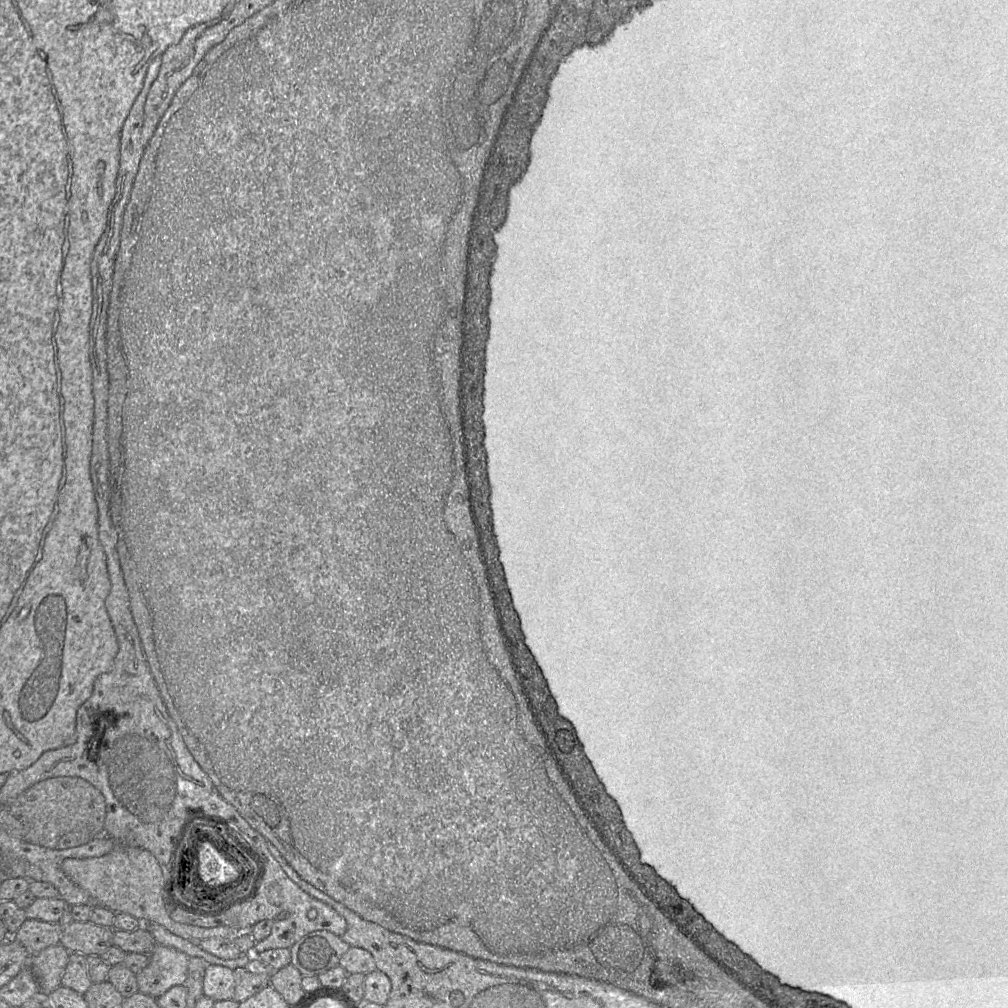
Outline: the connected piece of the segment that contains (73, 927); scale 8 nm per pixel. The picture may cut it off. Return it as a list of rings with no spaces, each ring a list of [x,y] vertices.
[[[90,920],[72,921],[62,930],[61,942],[70,953],[100,956],[112,946],[113,927],[100,926]]]

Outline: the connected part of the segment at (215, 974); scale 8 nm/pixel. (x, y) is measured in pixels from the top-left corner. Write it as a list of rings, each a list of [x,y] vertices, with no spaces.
[[[208,964],[203,975],[203,995],[213,1001],[233,999],[235,980],[233,970],[215,964]]]

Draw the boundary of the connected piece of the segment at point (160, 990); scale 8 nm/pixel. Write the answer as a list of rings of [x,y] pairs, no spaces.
[[[156,944],[148,964],[136,974],[138,992],[158,998],[188,977],[189,956],[172,947]]]

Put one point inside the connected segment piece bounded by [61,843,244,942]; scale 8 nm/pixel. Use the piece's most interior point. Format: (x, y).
(128, 879)

